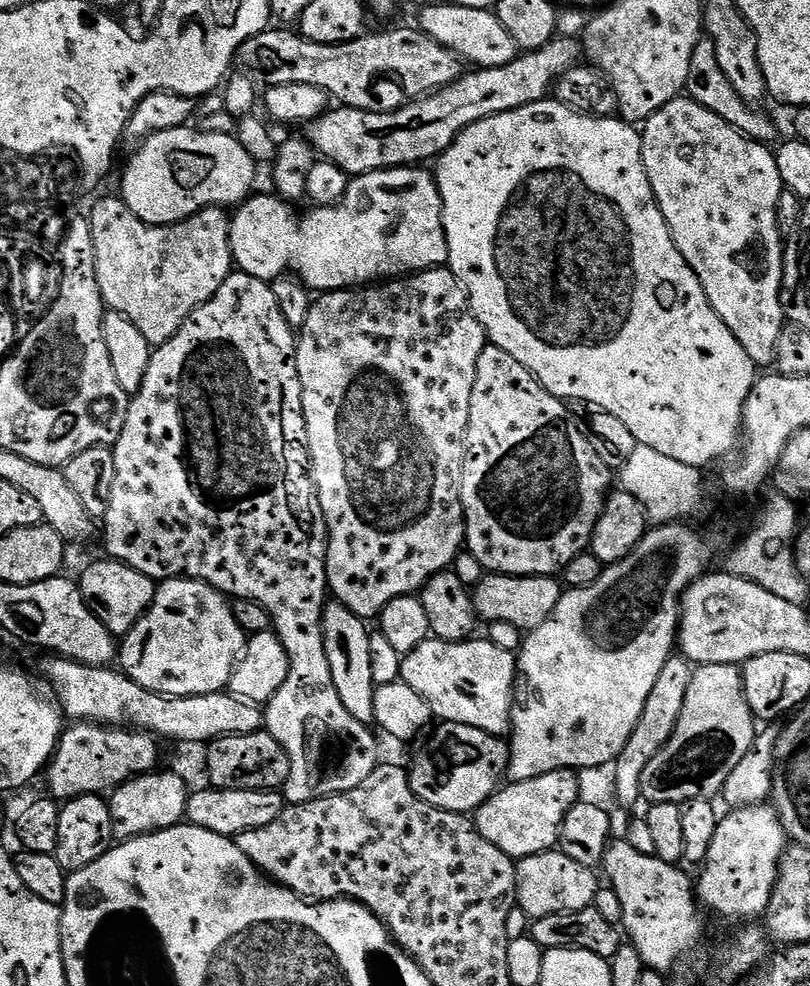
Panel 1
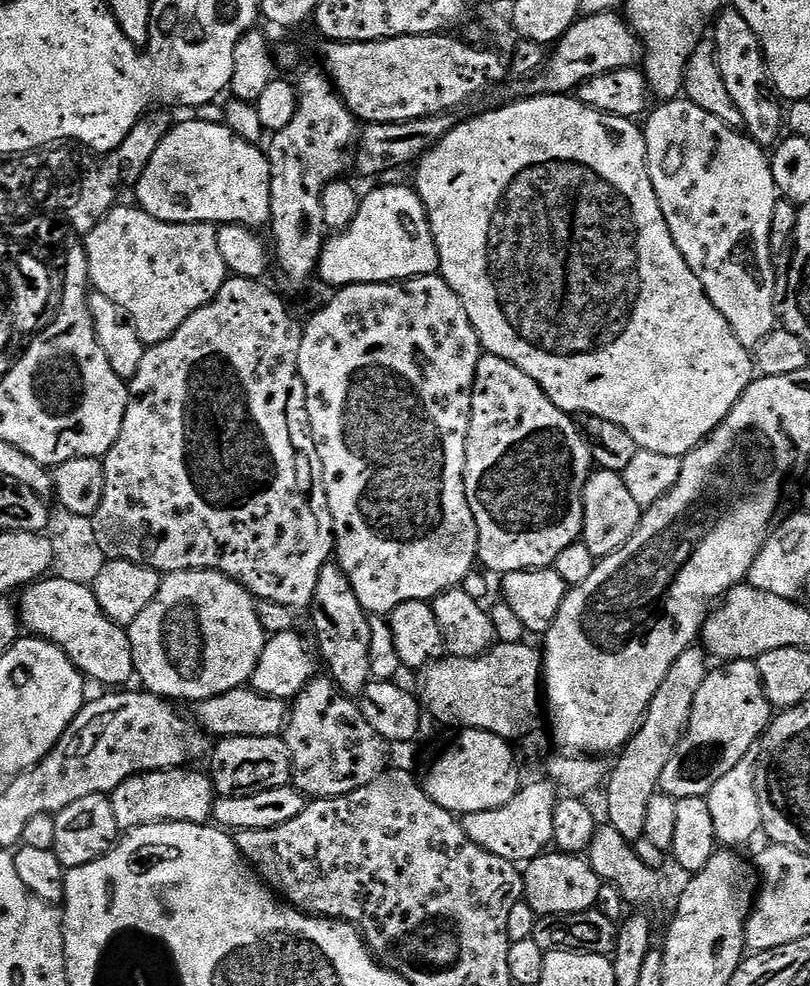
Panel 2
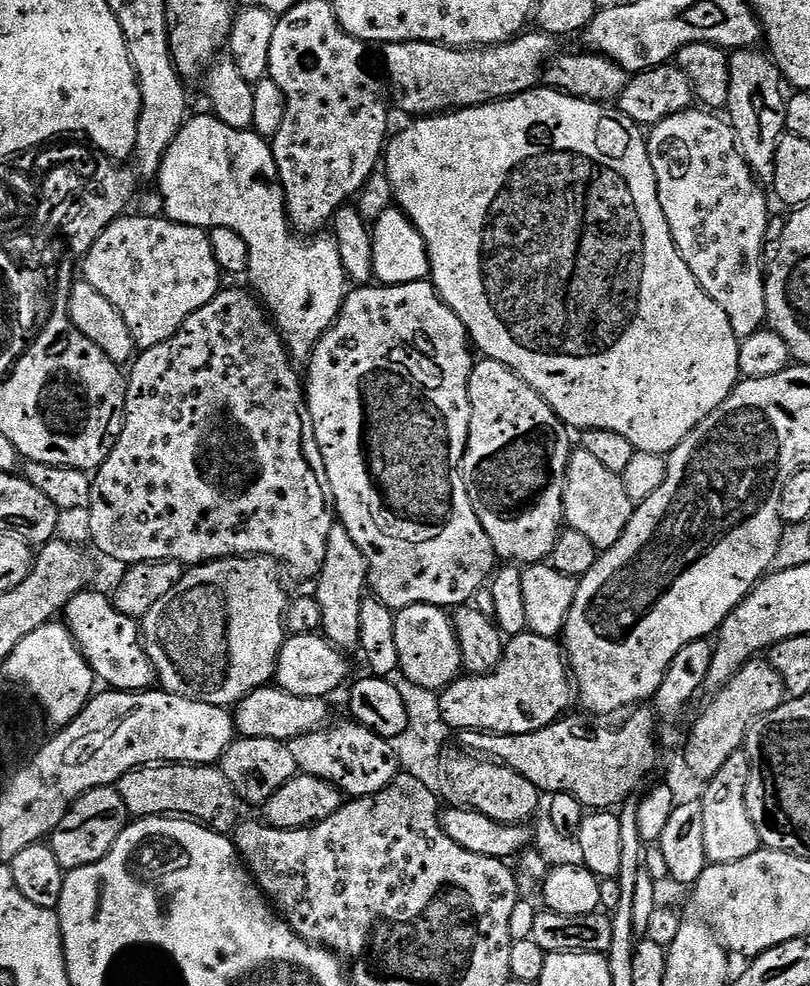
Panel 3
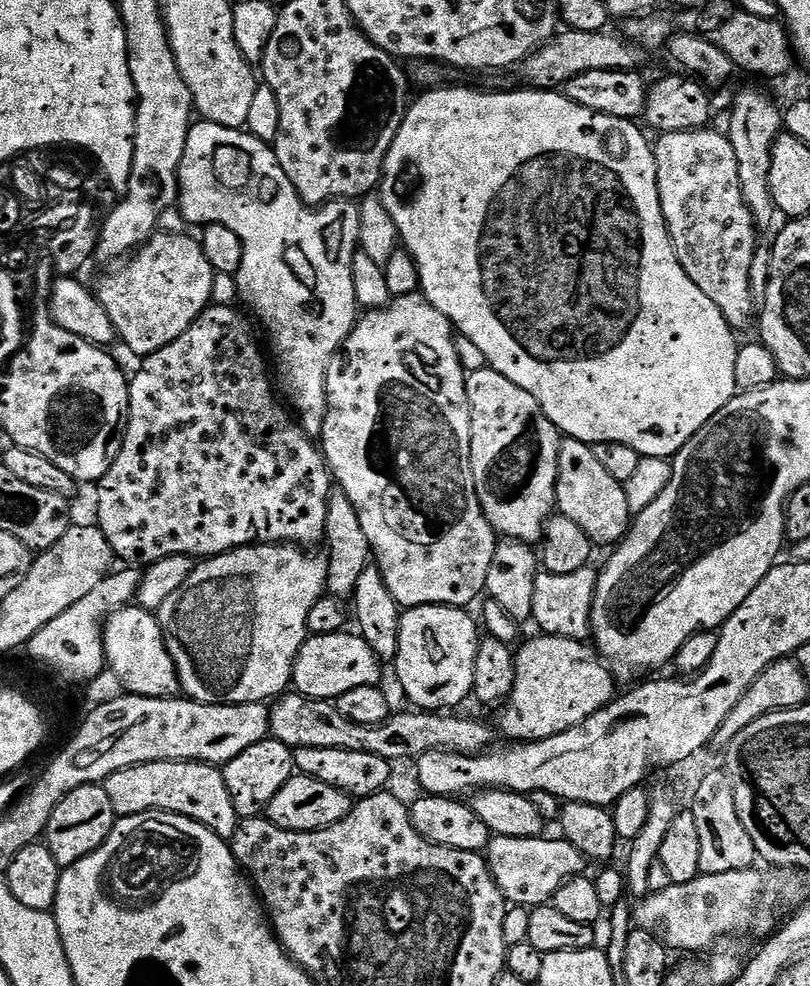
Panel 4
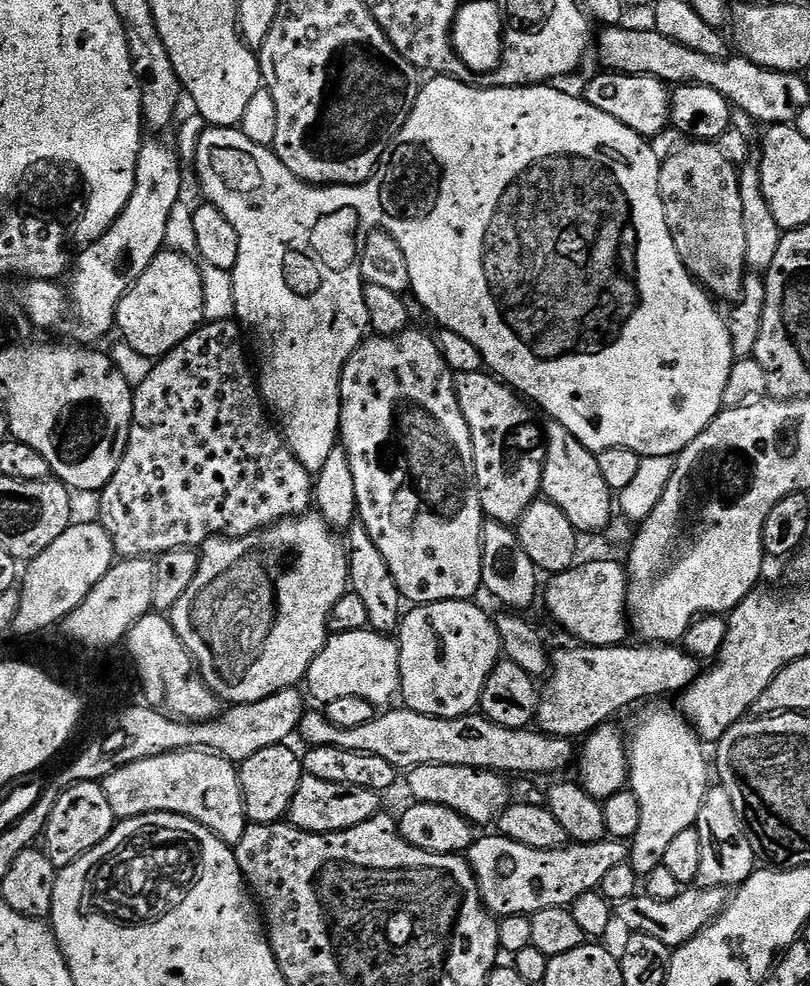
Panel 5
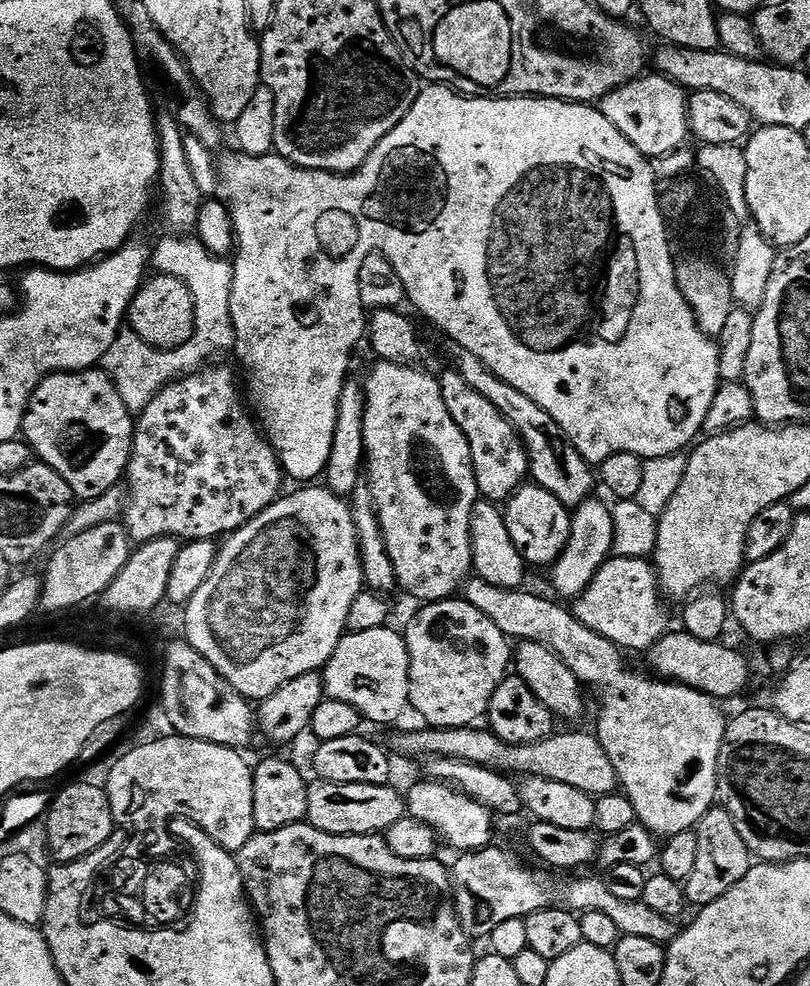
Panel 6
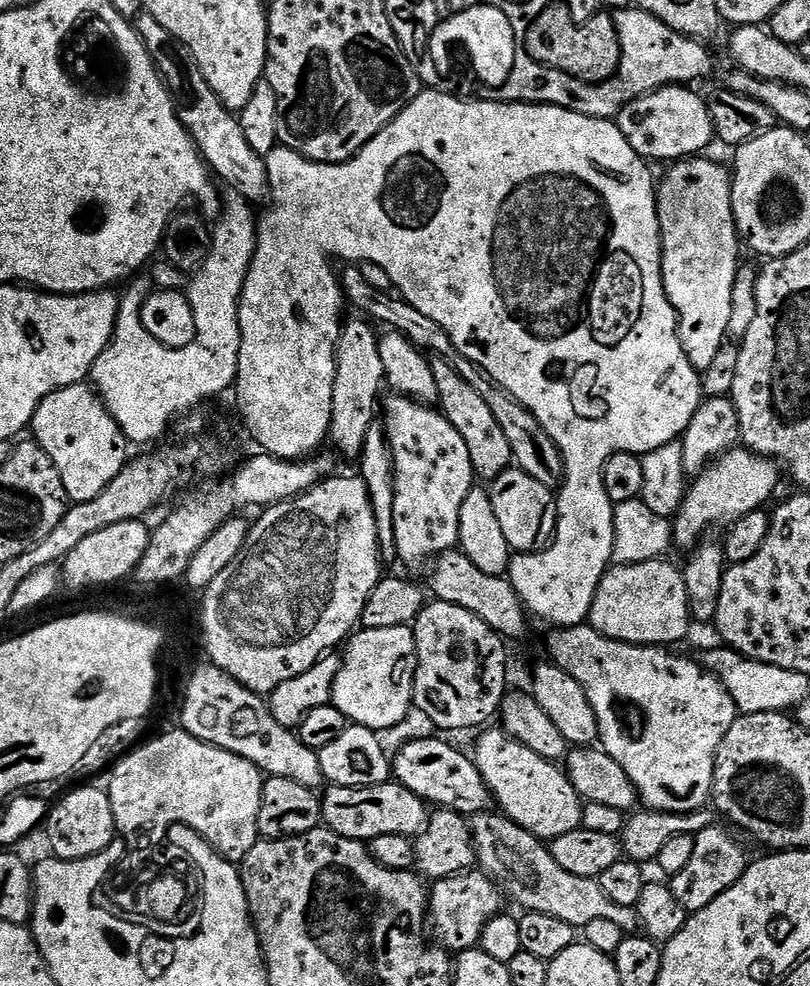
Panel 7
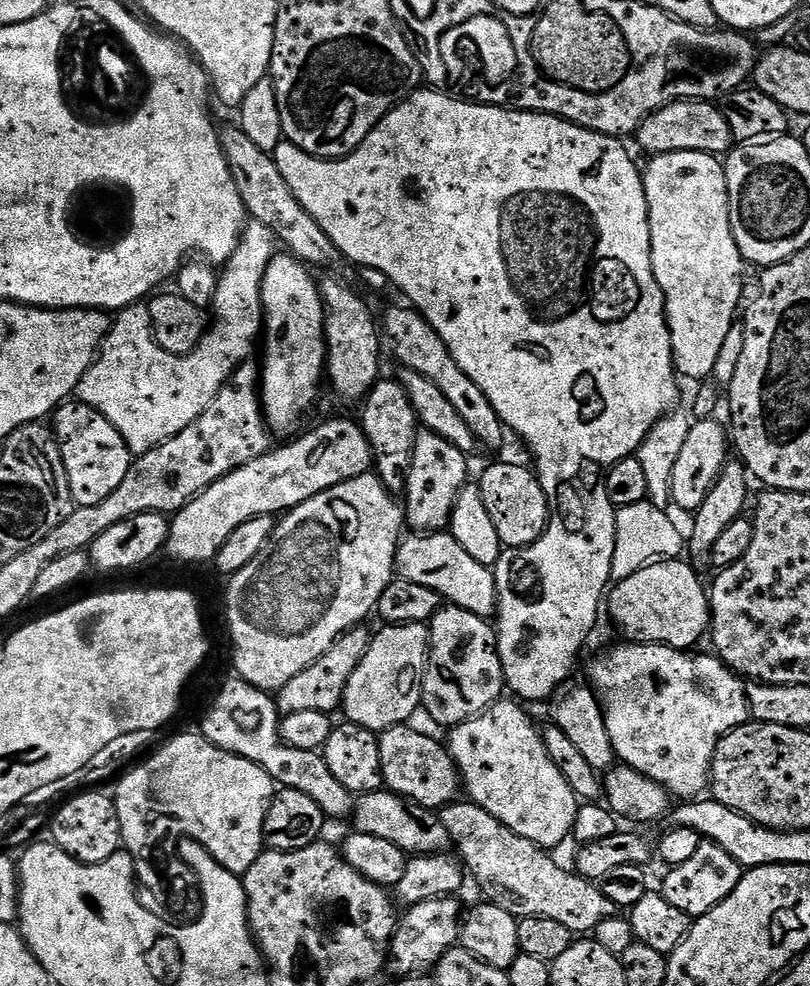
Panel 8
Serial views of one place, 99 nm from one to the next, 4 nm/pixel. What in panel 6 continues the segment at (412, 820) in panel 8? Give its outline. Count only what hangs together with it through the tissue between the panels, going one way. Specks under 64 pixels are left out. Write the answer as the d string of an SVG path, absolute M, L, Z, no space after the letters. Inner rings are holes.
M317 779L308 785L308 815L307 823L318 830L335 836L375 836L387 833L394 822L398 822L406 815L406 800L388 784L339 784Z

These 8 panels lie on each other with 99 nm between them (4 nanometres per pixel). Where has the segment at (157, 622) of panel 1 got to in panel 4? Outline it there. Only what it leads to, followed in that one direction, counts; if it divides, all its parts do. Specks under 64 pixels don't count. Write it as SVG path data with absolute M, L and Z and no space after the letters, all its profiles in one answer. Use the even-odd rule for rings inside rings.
M250 544L247 548L235 548L222 553L221 556L201 559L193 567L186 582L182 582L182 586L178 586L178 590L174 590L174 594L170 594L166 602L162 602L158 613L160 629L164 635L166 650L176 667L183 695L187 699L197 700L203 704L258 704L275 701L281 694L289 691L294 662L302 650L304 641L310 635L308 630L310 610L313 609L314 602L318 602L321 596L325 595L328 582L328 569L325 561L315 560L314 557L307 556L304 552L307 551L303 547L291 544Z

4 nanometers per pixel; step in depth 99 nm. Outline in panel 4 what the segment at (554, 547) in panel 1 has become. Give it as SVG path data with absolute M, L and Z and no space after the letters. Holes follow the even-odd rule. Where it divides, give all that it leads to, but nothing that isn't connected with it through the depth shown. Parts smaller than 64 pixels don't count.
M481 366L477 372L466 376L466 398L470 402L470 462L472 477L478 494L480 508L490 522L492 531L509 540L536 542L543 537L544 524L556 508L556 478L558 476L558 454L562 434L546 418L538 398L522 386L514 386L510 378L498 374L492 368Z

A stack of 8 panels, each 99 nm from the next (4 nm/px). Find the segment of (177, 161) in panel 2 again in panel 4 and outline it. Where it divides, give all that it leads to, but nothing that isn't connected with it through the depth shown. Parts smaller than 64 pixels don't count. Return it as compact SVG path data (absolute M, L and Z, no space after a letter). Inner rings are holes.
M196 122L188 129L186 150L182 154L182 162L180 163L178 207L181 216L184 217L189 225L200 224L199 226L207 226L209 224L221 224L230 230L234 230L234 234L238 234L238 238L242 242L242 266L234 274L234 280L236 280L234 281L234 287L239 299L241 301L244 299L260 315L261 322L268 327L268 332L272 335L272 352L276 355L274 380L278 385L279 391L282 393L283 399L287 401L291 411L298 417L298 423L304 429L304 433L313 438L319 437L320 432L324 429L324 418L328 413L328 391L326 390L328 364L332 361L334 353L338 352L344 344L345 338L352 333L352 327L356 325L358 319L358 305L356 295L354 294L352 265L346 262L346 256L344 260L344 228L340 225L340 215L343 214L345 205L340 202L329 202L319 206L305 204L302 197L294 190L290 178L286 178L286 170L282 170L275 151L265 141L259 140L257 136L252 135L247 130L227 128L226 126L218 126L217 124L207 122Z

